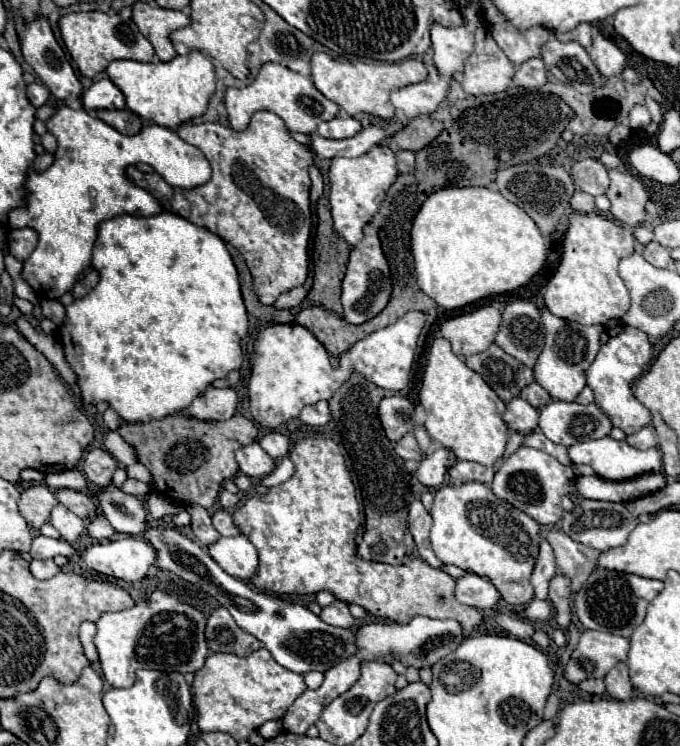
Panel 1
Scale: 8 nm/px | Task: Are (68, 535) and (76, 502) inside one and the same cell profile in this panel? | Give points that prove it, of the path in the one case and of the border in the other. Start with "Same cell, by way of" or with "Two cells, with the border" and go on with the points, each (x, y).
Two cells, with the border (59, 502), (64, 507), (70, 509), (72, 513), (86, 521)

